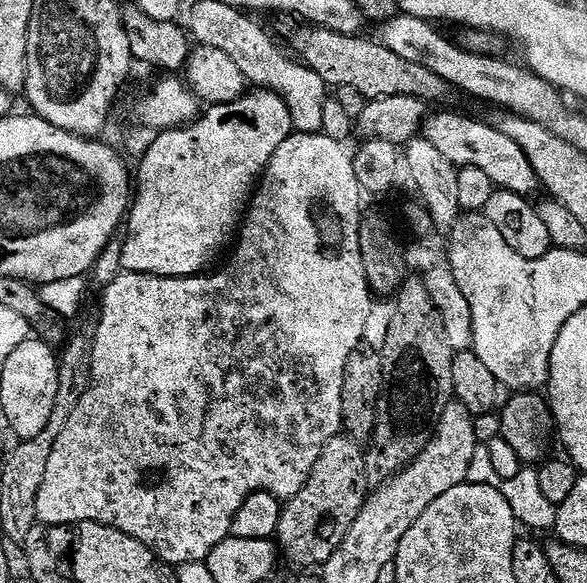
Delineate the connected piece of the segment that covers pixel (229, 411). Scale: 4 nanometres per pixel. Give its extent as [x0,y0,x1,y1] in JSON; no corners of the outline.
[36,131,372,567]

